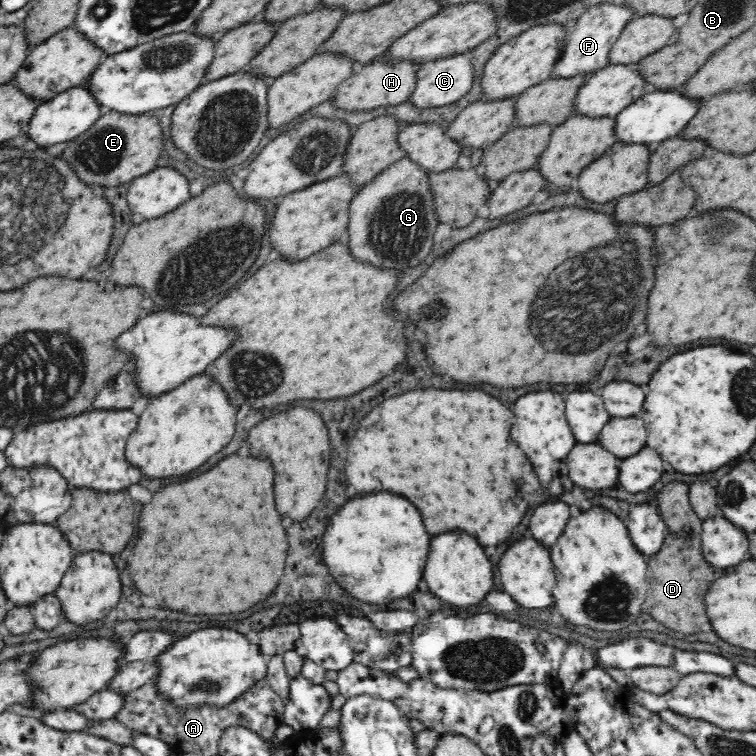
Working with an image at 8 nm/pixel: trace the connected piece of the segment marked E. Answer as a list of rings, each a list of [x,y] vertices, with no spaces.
[[[112,110],[106,114],[103,112],[102,116],[86,131],[86,134],[80,134],[72,142],[53,144],[47,147],[47,151],[51,155],[59,155],[64,152],[66,162],[74,168],[74,172],[86,184],[100,184],[100,186],[110,188],[110,186],[130,182],[130,180],[154,170],[158,158],[164,154],[162,137],[162,125],[159,118],[156,118],[156,115],[151,112],[128,115]]]

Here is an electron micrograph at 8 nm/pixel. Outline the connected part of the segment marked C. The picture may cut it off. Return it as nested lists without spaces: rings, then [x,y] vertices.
[[[467,52],[424,62],[418,70],[416,88],[408,99],[420,108],[429,109],[459,101],[478,80],[471,60],[472,56]]]

